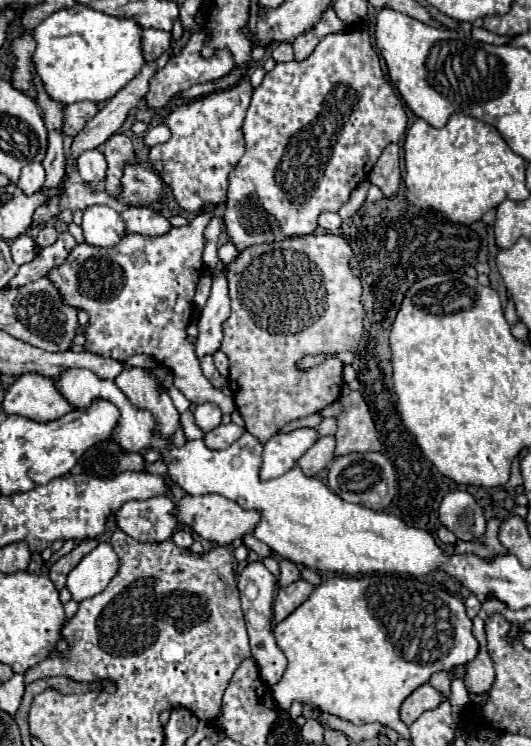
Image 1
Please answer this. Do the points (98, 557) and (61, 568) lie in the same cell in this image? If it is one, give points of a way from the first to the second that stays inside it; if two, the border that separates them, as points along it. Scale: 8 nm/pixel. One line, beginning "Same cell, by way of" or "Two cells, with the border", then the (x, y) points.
Two cells, with the border (66, 586), (69, 572), (93, 548), (96, 548), (101, 540)

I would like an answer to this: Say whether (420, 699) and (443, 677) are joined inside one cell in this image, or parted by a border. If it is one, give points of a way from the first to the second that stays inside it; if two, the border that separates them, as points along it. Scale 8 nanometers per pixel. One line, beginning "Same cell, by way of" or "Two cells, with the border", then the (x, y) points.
Two cells, with the border (429, 683), (431, 684), (431, 686), (433, 686), (433, 688), (436, 688), (439, 692), (441, 692), (441, 694), (445, 696), (446, 699)

